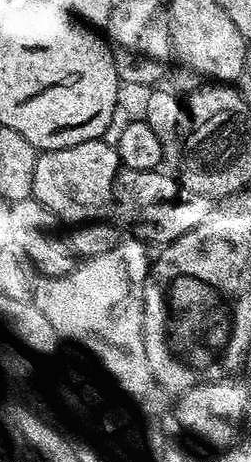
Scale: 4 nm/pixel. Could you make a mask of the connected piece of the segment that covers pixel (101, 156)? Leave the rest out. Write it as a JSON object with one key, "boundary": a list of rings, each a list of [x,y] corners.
{"boundary":[[[106,139],[77,142],[77,146],[65,146],[61,150],[39,152],[37,166],[33,170],[32,197],[40,200],[51,215],[60,221],[90,222],[92,220],[106,220],[124,229],[132,228],[134,235],[144,242],[155,246],[171,243],[172,240],[181,238],[189,230],[201,226],[201,222],[211,219],[213,215],[212,197],[205,194],[193,194],[193,190],[185,190],[166,171],[156,170],[129,170],[120,165],[119,155],[114,143]]]}

